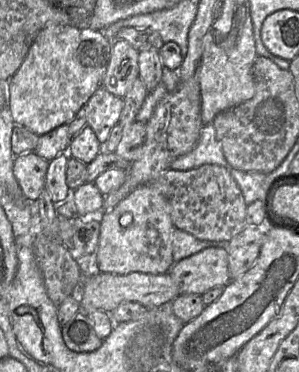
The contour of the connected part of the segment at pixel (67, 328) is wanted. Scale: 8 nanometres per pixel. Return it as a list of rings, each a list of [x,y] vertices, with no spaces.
[[[78,311],[62,327],[62,338],[71,351],[78,353],[95,351],[103,342],[96,335],[89,317],[83,311]]]

